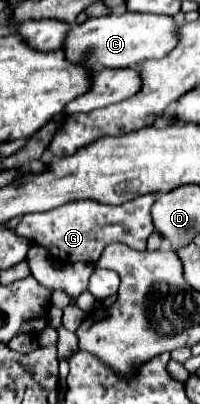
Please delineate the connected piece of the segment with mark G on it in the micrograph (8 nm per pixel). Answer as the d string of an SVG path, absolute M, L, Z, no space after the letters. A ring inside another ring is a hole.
M144 195L140 199L132 199L118 207L102 205L96 201L72 201L52 211L24 215L16 227L16 233L30 239L34 245L44 247L52 259L62 261L64 265L78 261L96 263L104 247L110 243L124 243L130 249L146 251L146 241L154 231L152 213L150 213L152 203L154 203L154 195Z

